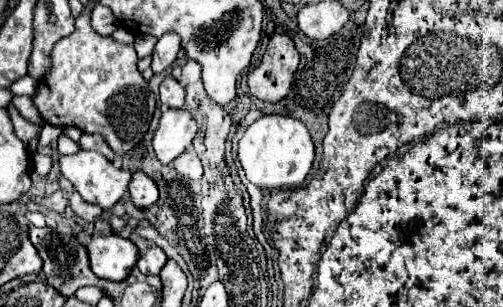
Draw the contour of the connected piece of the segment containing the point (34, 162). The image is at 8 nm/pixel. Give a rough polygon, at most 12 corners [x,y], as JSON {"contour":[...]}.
{"contour":[[32,154],[30,170],[46,177],[53,165],[51,157]]}

